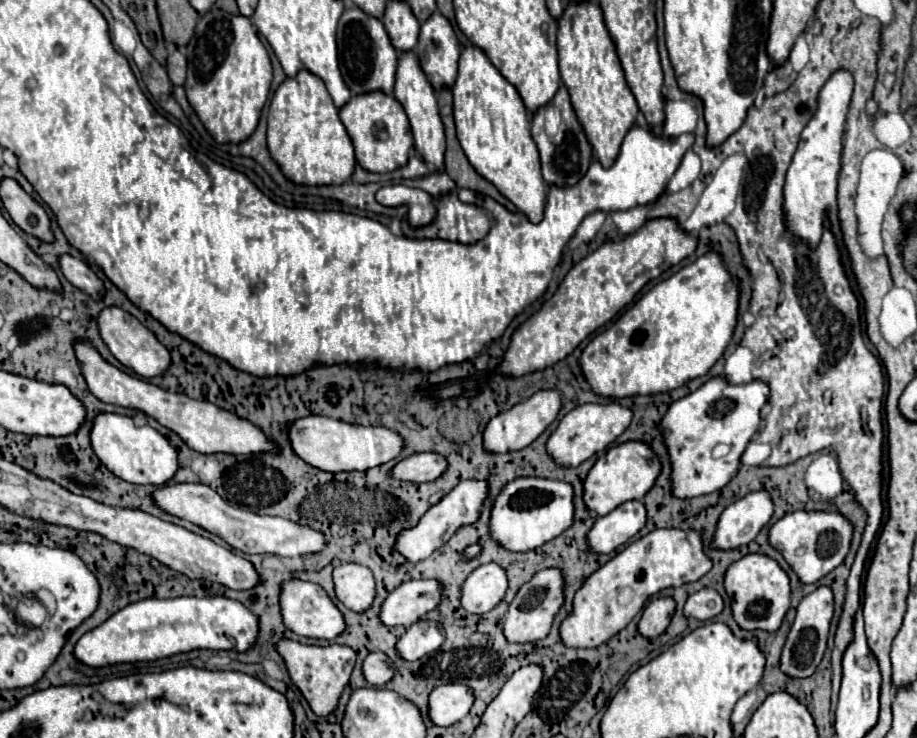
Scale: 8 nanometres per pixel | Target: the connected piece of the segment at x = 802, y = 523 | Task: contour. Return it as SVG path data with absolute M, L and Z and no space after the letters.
M796 510L780 518L770 528L770 542L782 552L786 562L796 570L798 578L804 584L812 584L844 562L850 550L852 532L852 522L838 510Z

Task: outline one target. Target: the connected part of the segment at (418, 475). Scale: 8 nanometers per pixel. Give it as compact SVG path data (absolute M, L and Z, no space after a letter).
M436 452L414 454L398 462L392 470L392 476L406 482L434 482L448 470L448 460Z

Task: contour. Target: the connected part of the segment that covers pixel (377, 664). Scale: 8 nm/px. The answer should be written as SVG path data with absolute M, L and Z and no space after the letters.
M372 652L372 654L368 654L366 660L364 660L362 670L364 670L366 680L370 684L374 684L374 686L384 686L396 674L394 664L390 662L390 658L384 652Z

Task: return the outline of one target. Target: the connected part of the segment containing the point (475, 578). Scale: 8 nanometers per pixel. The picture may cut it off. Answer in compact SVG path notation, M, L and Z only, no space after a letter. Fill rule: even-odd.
M494 562L478 566L462 586L462 606L472 614L490 612L508 590L506 570Z

